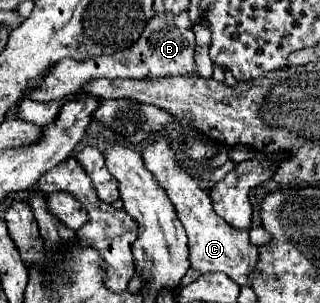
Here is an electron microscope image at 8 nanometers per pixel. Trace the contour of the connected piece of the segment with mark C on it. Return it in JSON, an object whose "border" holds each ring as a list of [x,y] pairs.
{"border":[[[160,138],[158,142],[146,146],[142,152],[146,168],[154,174],[160,188],[164,188],[164,192],[172,200],[178,220],[186,228],[192,268],[200,270],[202,274],[224,272],[238,286],[250,286],[250,274],[256,270],[256,262],[258,262],[258,246],[250,242],[250,232],[232,228],[224,218],[214,214],[212,200],[208,198],[208,190],[200,186],[200,180],[196,176],[184,172],[180,162],[174,156],[176,152],[168,138]]]}

